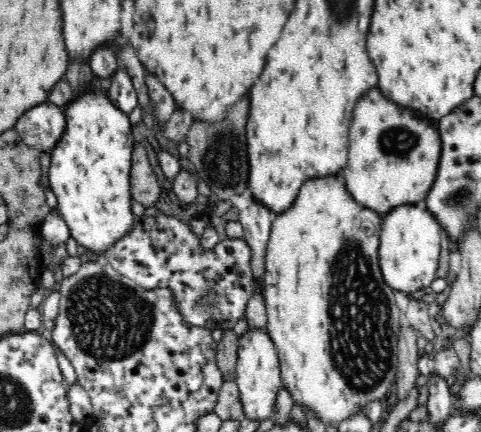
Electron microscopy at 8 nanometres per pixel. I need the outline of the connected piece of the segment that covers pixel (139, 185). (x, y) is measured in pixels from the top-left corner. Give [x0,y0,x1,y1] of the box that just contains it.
[131,142,162,208]

